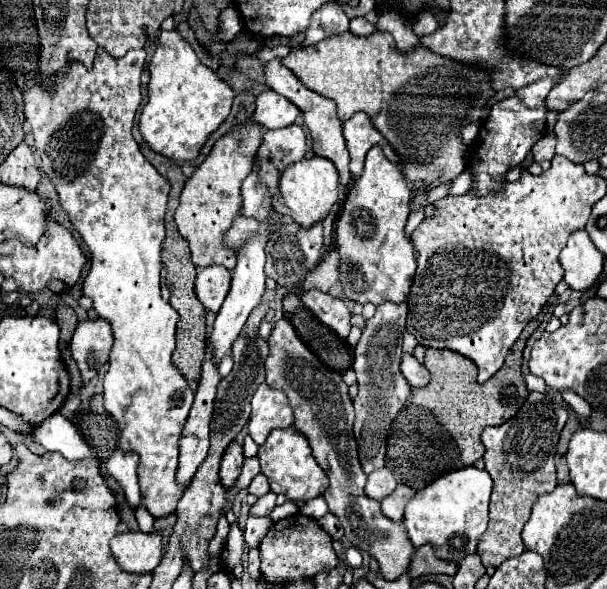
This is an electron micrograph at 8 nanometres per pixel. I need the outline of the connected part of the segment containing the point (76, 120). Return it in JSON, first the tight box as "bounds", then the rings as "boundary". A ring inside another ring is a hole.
{"bounds":[23,47,193,517],"boundary":[[[101,47],[97,49],[97,55],[95,55],[95,63],[93,63],[93,69],[85,69],[81,63],[71,63],[69,67],[69,73],[67,75],[59,75],[57,83],[55,83],[55,93],[51,93],[45,85],[41,83],[27,83],[23,87],[23,97],[25,97],[25,117],[27,117],[27,123],[31,125],[31,131],[33,131],[33,137],[35,137],[35,149],[37,149],[37,155],[39,155],[39,163],[41,163],[41,169],[43,173],[51,179],[51,183],[55,185],[59,197],[61,197],[61,205],[63,209],[69,213],[69,219],[73,223],[73,227],[81,233],[83,241],[87,243],[89,251],[91,251],[91,269],[89,269],[89,275],[83,283],[83,293],[87,297],[93,299],[93,307],[97,311],[99,317],[107,319],[113,327],[113,335],[115,335],[115,345],[111,349],[111,357],[109,357],[109,371],[105,373],[105,409],[115,417],[117,425],[119,425],[119,431],[121,431],[121,437],[119,437],[119,449],[123,449],[125,453],[137,453],[139,455],[139,487],[141,487],[141,503],[145,505],[145,509],[155,517],[165,517],[169,513],[175,511],[177,507],[177,501],[181,499],[183,495],[183,487],[179,487],[175,483],[175,471],[177,471],[177,465],[179,465],[179,435],[183,431],[183,425],[187,421],[187,415],[189,415],[189,409],[193,405],[193,391],[187,383],[187,379],[181,375],[181,371],[177,371],[177,367],[173,365],[171,361],[171,355],[173,355],[173,349],[175,349],[175,325],[177,325],[177,311],[161,299],[161,243],[165,239],[165,227],[163,227],[163,217],[165,217],[165,207],[167,207],[167,195],[169,195],[169,183],[165,177],[161,177],[157,173],[157,169],[145,159],[145,155],[141,153],[137,141],[133,139],[131,135],[131,127],[133,127],[133,119],[135,119],[135,113],[139,109],[139,103],[141,103],[141,71],[143,71],[143,65],[147,61],[147,53],[145,49],[135,49],[135,51],[129,51],[127,55],[123,57],[111,57],[107,55],[107,51],[103,51]],[[157,471],[163,471],[163,481],[161,485],[163,487],[157,487],[159,485],[159,479],[157,479]]]}

